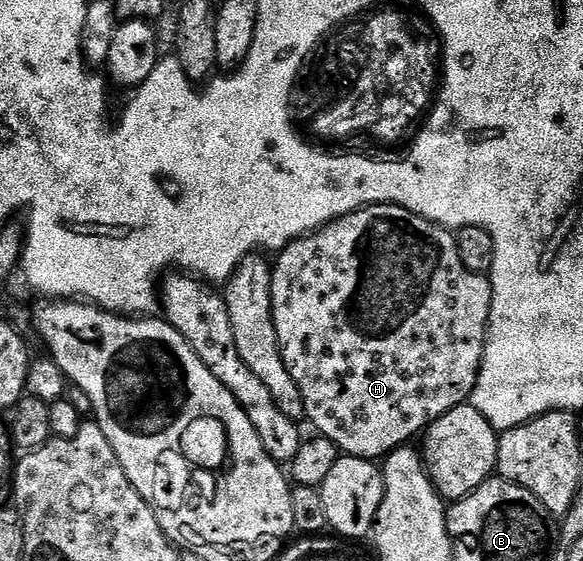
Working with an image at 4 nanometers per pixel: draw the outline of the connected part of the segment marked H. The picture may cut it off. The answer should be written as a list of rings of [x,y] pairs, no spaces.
[[[373,203],[371,207],[361,207],[339,219],[332,220],[320,230],[304,235],[295,243],[289,243],[283,251],[277,252],[272,270],[272,309],[276,337],[284,365],[300,389],[304,401],[306,419],[315,427],[321,438],[332,441],[343,456],[351,455],[357,459],[381,460],[411,442],[413,435],[421,436],[430,424],[444,413],[463,406],[478,384],[478,374],[482,368],[482,358],[486,348],[486,331],[490,328],[490,310],[495,296],[489,278],[472,273],[460,261],[460,249],[453,230],[441,227],[403,207],[387,203]]]

